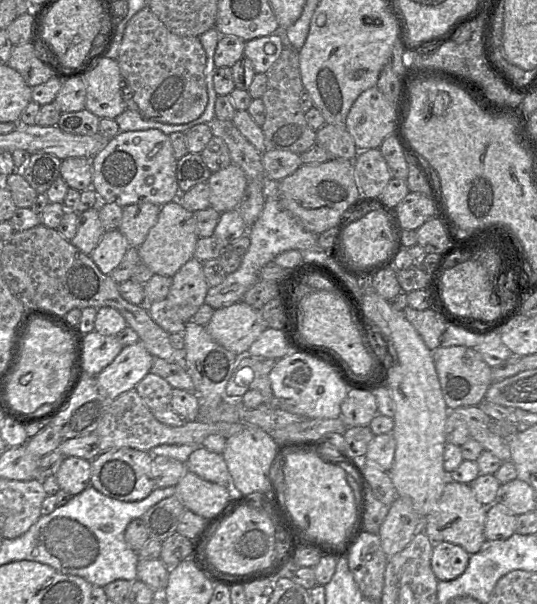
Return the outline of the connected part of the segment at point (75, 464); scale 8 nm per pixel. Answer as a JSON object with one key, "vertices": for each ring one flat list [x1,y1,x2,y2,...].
{"vertices":[[65,457,55,475,60,489,74,496,90,485,90,471,91,461]]}

